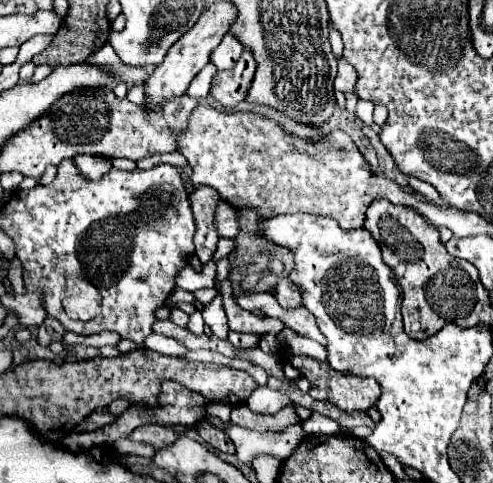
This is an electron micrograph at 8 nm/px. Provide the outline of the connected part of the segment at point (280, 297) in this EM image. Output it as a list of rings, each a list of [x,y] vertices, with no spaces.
[[[283,278],[279,284],[277,284],[277,302],[289,310],[293,306],[301,306],[301,294],[297,290],[297,286],[289,280],[289,278]]]

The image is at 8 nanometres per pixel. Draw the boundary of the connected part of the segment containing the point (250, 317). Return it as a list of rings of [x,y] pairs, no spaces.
[[[225,278],[219,284],[219,290],[223,292],[223,308],[229,320],[229,328],[235,332],[251,332],[251,334],[279,334],[283,332],[285,324],[275,318],[257,318],[255,314],[243,310],[235,298],[233,298],[233,284],[229,278]]]

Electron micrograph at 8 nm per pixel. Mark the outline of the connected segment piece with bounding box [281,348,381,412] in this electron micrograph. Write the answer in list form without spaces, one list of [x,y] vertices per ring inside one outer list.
[[[281,350],[281,358],[287,362],[289,360],[289,364],[291,366],[295,366],[297,370],[301,370],[303,372],[303,376],[309,380],[309,382],[313,382],[313,388],[311,388],[311,396],[315,398],[315,400],[323,400],[323,402],[331,402],[331,404],[335,404],[337,408],[341,408],[341,410],[347,410],[347,412],[365,412],[365,410],[369,410],[371,406],[375,406],[377,404],[377,398],[379,398],[379,384],[377,384],[377,380],[373,380],[373,378],[359,378],[359,376],[345,376],[345,374],[341,374],[341,372],[337,372],[337,370],[333,370],[331,366],[329,366],[329,362],[319,362],[319,360],[315,360],[315,358],[309,358],[309,356],[293,356],[289,350]]]

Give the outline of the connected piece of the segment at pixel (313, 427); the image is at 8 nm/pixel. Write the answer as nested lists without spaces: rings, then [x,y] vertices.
[[[311,414],[311,418],[307,422],[303,422],[302,427],[307,434],[327,434],[327,436],[338,434],[342,430],[335,420],[325,418],[323,414],[321,416]]]

